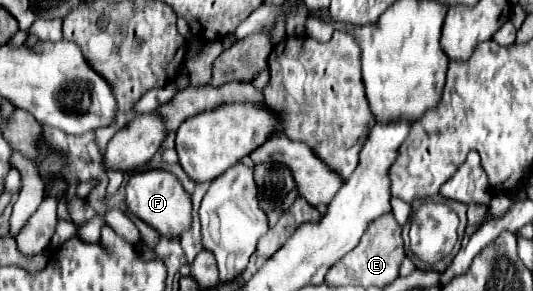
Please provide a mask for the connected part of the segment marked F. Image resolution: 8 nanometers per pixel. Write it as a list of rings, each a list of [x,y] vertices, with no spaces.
[[[146,170],[132,174],[126,182],[126,206],[132,214],[156,228],[162,236],[180,236],[190,228],[190,196],[184,192],[178,178],[168,170]]]

